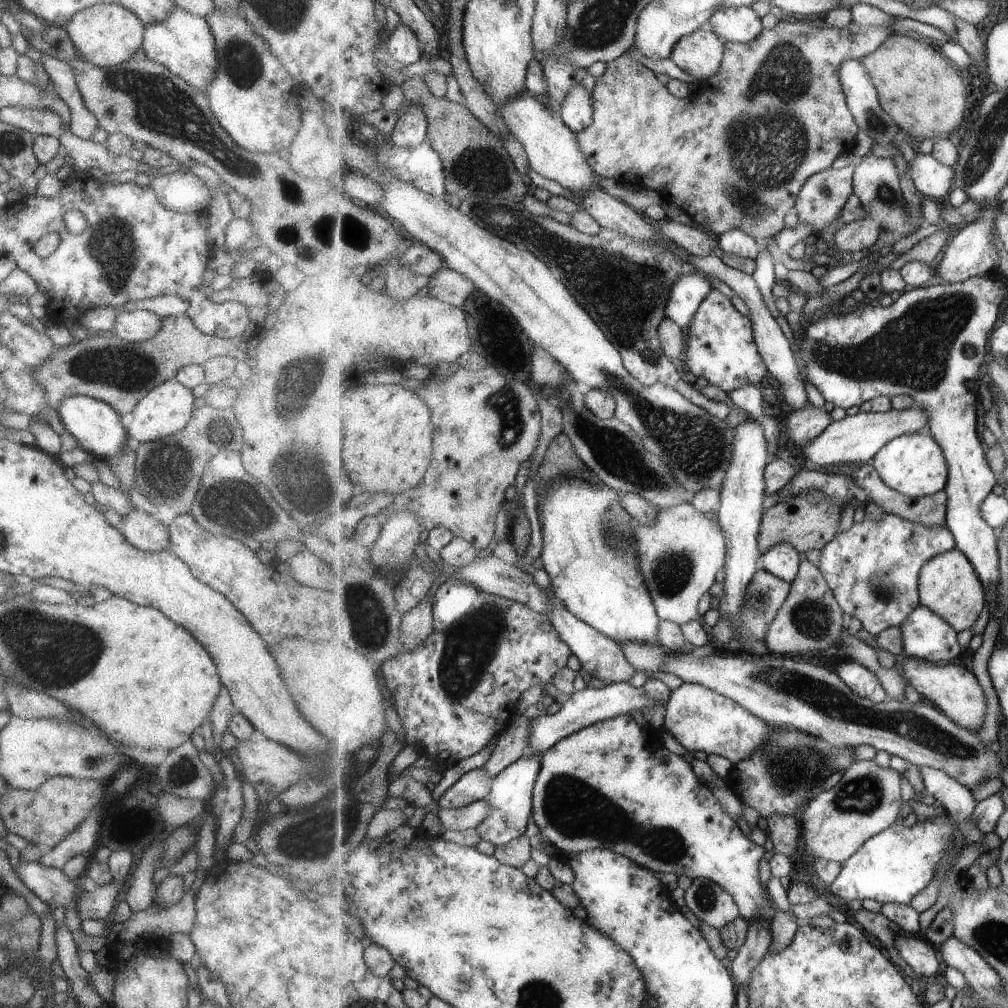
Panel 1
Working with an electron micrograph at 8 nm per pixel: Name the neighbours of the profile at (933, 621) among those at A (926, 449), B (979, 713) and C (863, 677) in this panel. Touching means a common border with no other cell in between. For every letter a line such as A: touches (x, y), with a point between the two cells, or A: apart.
A: apart
B: touches (918, 658)
C: apart

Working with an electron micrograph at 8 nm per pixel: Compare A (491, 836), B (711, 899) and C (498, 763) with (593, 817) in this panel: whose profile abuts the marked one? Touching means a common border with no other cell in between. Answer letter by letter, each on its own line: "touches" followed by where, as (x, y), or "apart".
A: touches (534, 787)
B: touches (724, 889)
C: apart

